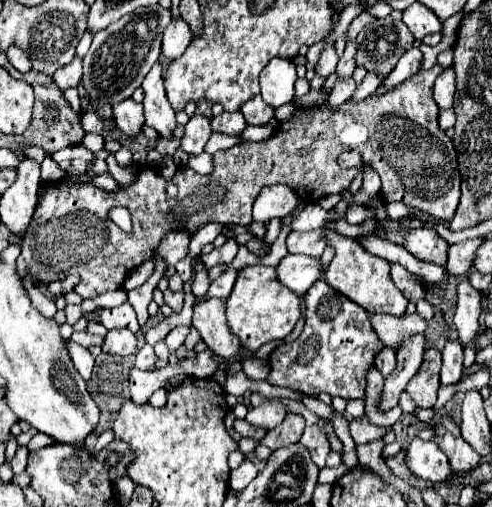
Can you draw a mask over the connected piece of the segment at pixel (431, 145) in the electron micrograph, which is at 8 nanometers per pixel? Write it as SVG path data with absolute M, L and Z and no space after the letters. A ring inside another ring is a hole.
M439 64L433 66L431 70L419 70L415 76L401 82L393 92L381 98L369 96L357 104L345 102L335 112L329 112L325 108L319 108L319 110L297 108L289 120L281 122L279 130L271 138L261 142L241 142L229 150L221 150L213 154L211 174L199 174L189 166L179 166L175 176L171 178L171 182L175 182L179 188L179 194L175 200L167 198L167 192L165 192L169 178L161 176L161 172L151 166L141 166L131 186L119 186L115 192L105 192L93 184L69 184L67 180L43 184L39 206L25 232L21 256L17 258L17 274L21 278L31 274L41 284L49 284L55 280L63 280L71 274L77 274L79 284L75 286L75 292L81 298L95 298L109 290L121 290L127 274L137 266L141 266L145 260L151 260L153 252L169 232L187 230L189 234L193 234L195 230L199 230L209 222L219 222L223 226L229 226L229 224L249 226L253 200L259 194L259 190L267 184L277 184L277 182L287 184L297 192L297 196L303 202L319 202L327 194L343 192L345 188L349 188L351 180L357 174L357 168L341 168L337 162L337 158L349 150L357 150L361 154L361 164L371 166L381 176L381 182L383 182L381 196L385 198L385 202L399 200L405 206L421 210L439 222L449 222L455 216L455 210L459 204L461 176L457 168L455 146L437 124L439 106L433 100L433 82L441 74L441 70L443 68ZM117 206L123 206L131 212L131 218L133 218L131 232L123 232L115 222L109 220L109 210Z

